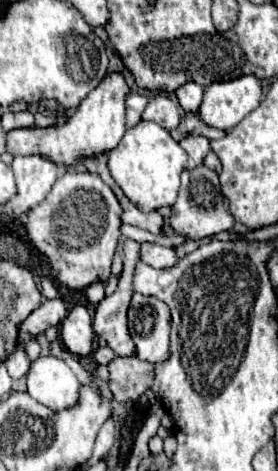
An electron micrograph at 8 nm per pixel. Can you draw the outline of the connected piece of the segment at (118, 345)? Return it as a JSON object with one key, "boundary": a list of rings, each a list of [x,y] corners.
{"boundary":[[[126,239],[124,241],[124,269],[120,273],[118,287],[112,295],[106,295],[98,303],[96,315],[92,321],[96,335],[104,337],[110,349],[122,357],[134,355],[136,351],[128,333],[126,311],[132,297],[132,277],[134,277],[134,269],[138,261],[140,261],[140,243]]]}

